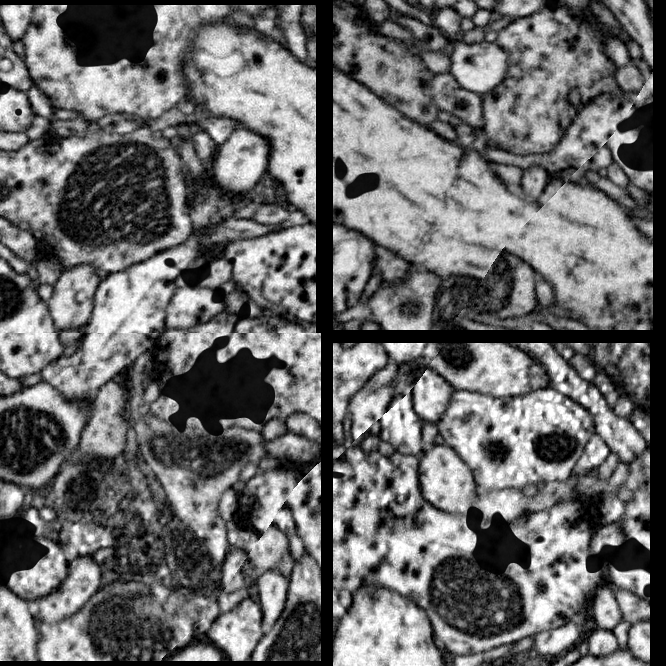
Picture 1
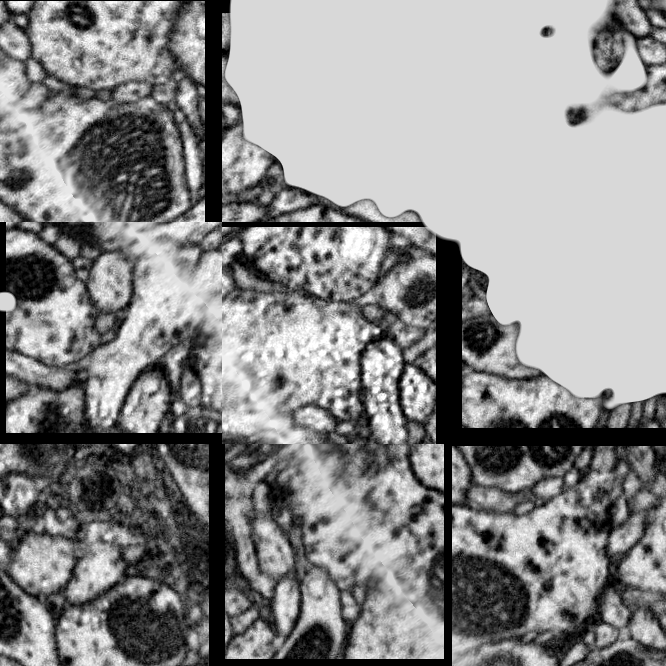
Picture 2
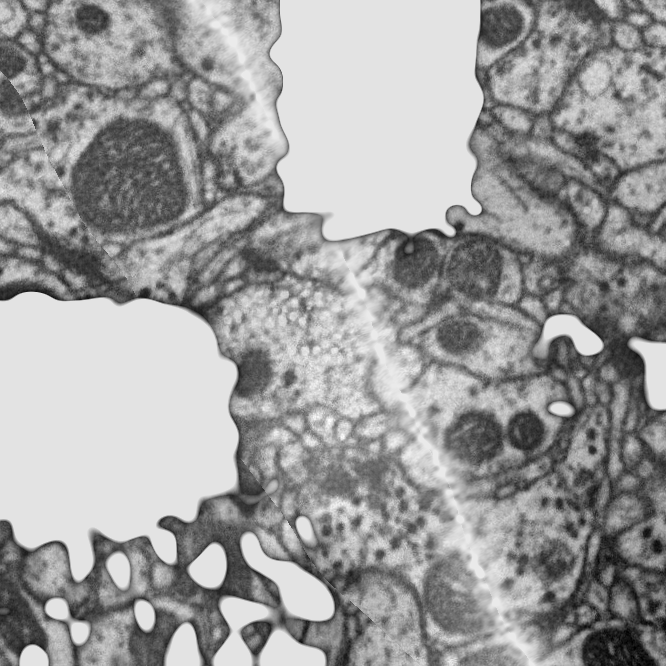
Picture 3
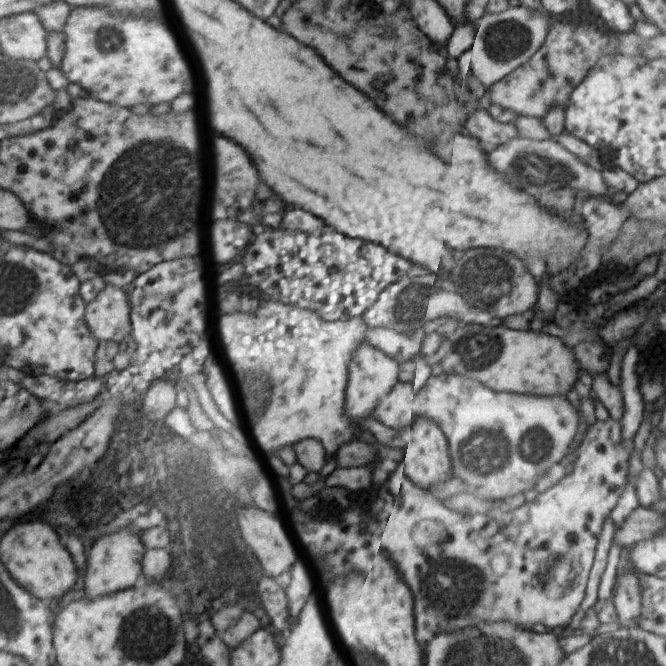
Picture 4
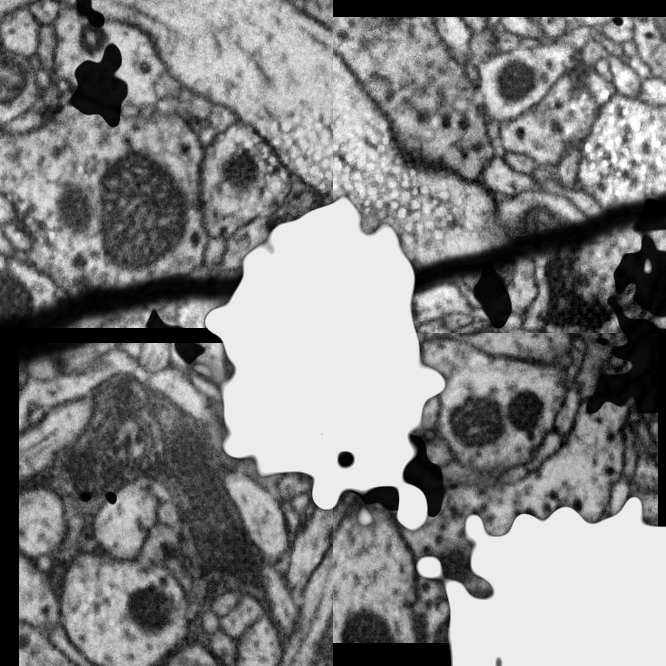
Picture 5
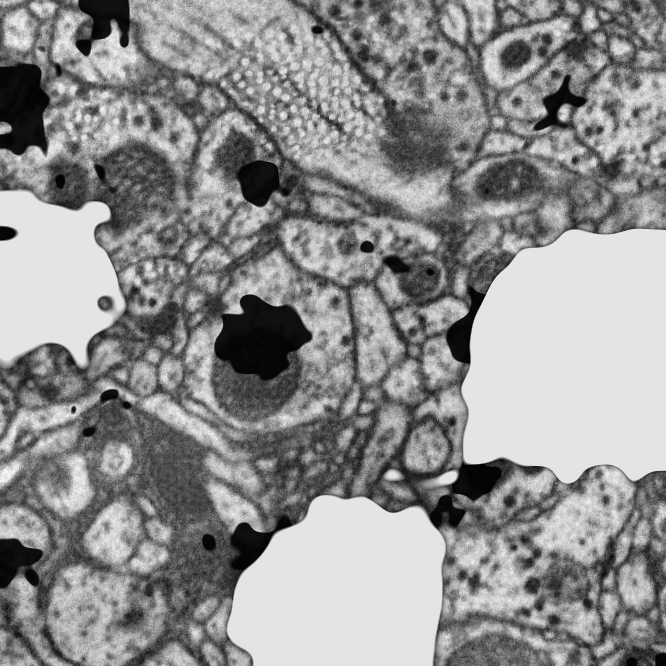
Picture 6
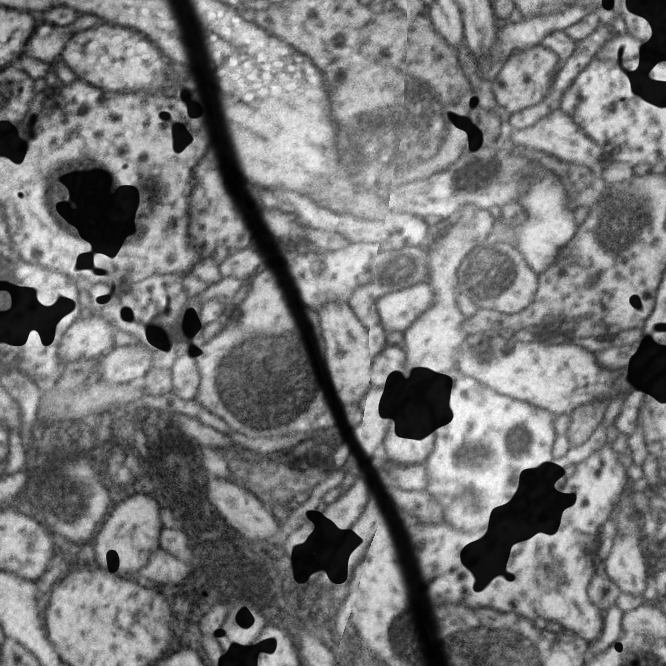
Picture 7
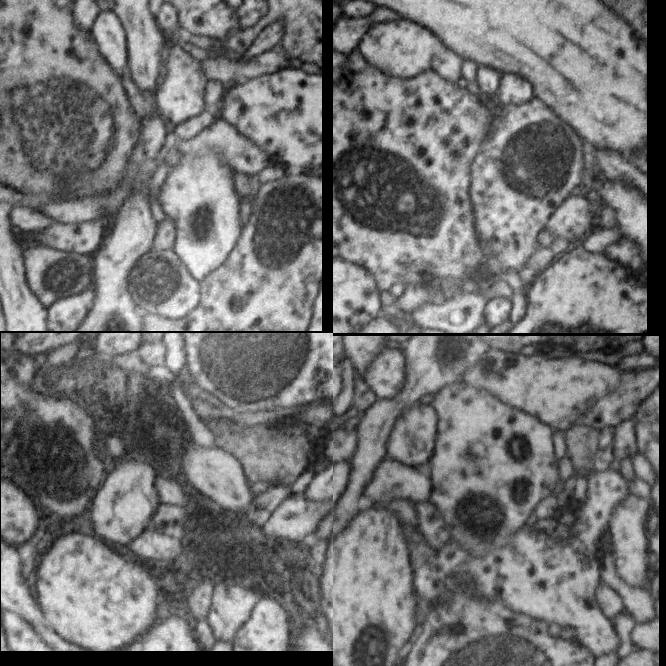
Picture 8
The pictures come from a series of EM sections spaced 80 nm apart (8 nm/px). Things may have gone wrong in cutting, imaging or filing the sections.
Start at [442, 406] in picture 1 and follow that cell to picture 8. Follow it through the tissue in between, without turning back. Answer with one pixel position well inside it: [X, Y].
[386, 375]

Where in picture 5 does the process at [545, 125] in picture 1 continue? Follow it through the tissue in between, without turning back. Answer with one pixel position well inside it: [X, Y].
[565, 116]

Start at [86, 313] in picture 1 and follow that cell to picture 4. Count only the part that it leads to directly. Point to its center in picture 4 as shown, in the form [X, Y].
[109, 315]

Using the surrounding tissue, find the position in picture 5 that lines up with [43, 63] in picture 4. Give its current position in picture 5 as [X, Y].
[35, 57]

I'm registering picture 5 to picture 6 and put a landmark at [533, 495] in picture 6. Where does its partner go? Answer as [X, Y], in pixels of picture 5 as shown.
[521, 453]

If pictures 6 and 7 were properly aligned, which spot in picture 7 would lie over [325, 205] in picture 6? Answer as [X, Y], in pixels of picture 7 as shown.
[296, 229]

